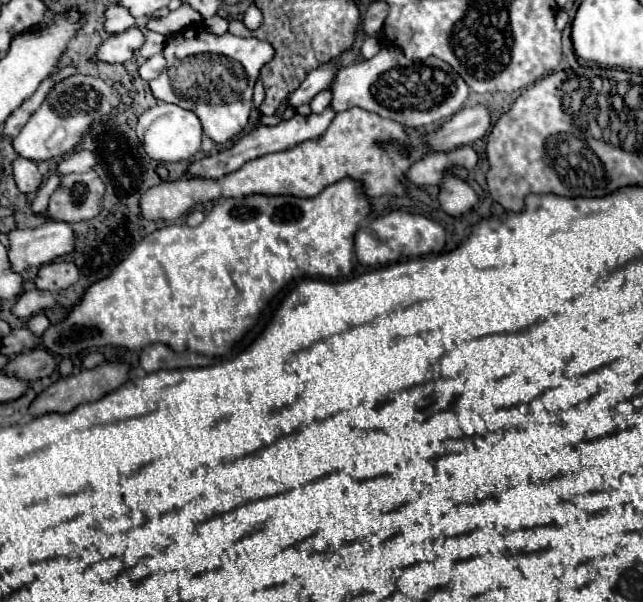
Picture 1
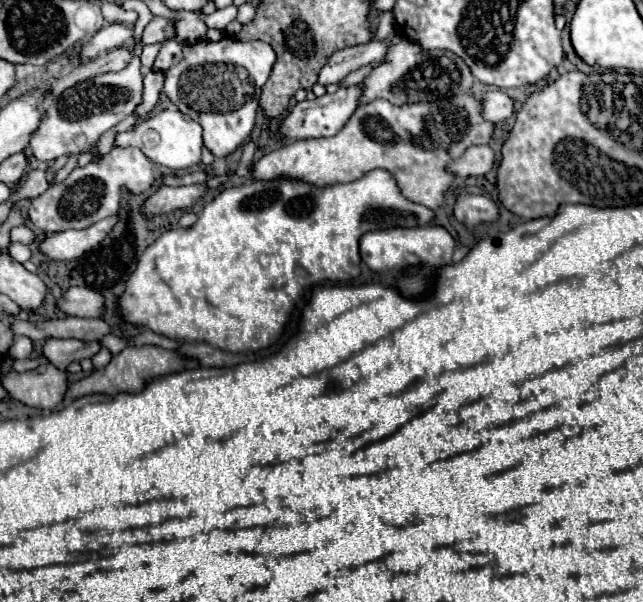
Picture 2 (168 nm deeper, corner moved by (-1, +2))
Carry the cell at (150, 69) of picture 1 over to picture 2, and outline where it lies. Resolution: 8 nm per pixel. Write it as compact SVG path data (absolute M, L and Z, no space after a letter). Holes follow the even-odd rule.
M166 40L160 48L160 54L154 62L154 68L158 70L170 70L172 66L176 66L182 60L182 46L176 40Z

